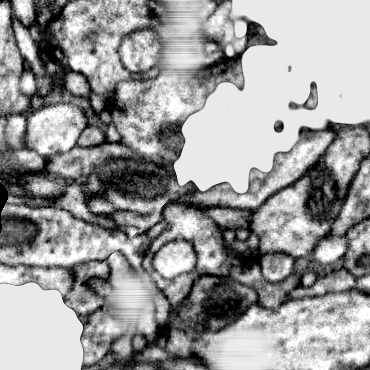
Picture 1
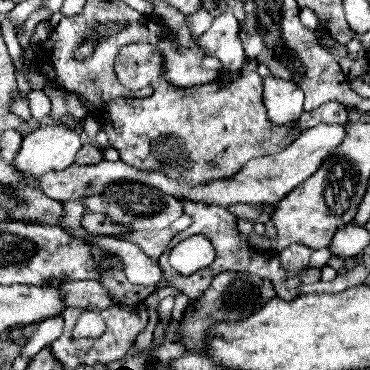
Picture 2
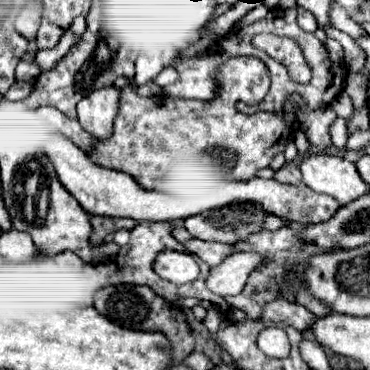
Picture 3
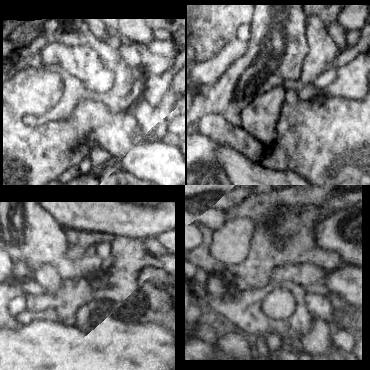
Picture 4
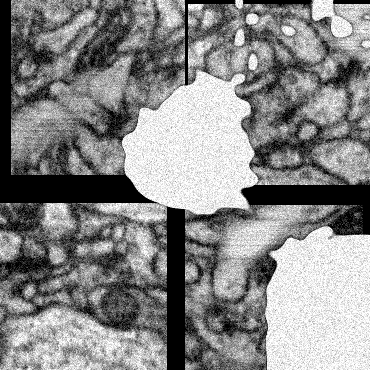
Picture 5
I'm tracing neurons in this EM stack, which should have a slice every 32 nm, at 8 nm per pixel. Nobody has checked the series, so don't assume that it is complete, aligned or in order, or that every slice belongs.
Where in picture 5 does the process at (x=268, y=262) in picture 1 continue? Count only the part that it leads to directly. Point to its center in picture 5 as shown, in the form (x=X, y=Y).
(x=58, y=255)

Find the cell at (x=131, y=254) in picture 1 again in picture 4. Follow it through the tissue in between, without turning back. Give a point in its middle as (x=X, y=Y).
(x=214, y=219)

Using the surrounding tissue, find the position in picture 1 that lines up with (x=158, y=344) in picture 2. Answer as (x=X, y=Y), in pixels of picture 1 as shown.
(x=139, y=348)

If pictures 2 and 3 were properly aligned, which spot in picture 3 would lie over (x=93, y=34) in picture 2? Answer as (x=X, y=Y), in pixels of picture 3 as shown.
(x=288, y=52)

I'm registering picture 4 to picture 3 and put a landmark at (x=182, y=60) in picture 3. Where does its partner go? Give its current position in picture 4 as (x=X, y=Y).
(x=346, y=61)

